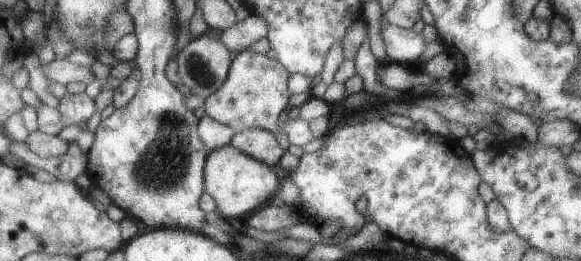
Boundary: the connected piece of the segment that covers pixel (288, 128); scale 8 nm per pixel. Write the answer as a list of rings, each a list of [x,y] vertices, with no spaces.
[[[252,48],[239,52],[232,62],[228,81],[209,98],[205,100],[206,116],[231,127],[236,133],[250,128],[268,130],[274,135],[283,132],[291,144],[302,148],[314,135],[310,123],[302,119],[288,119],[281,125],[281,113],[289,110],[289,71],[277,60],[266,54],[255,52]]]

